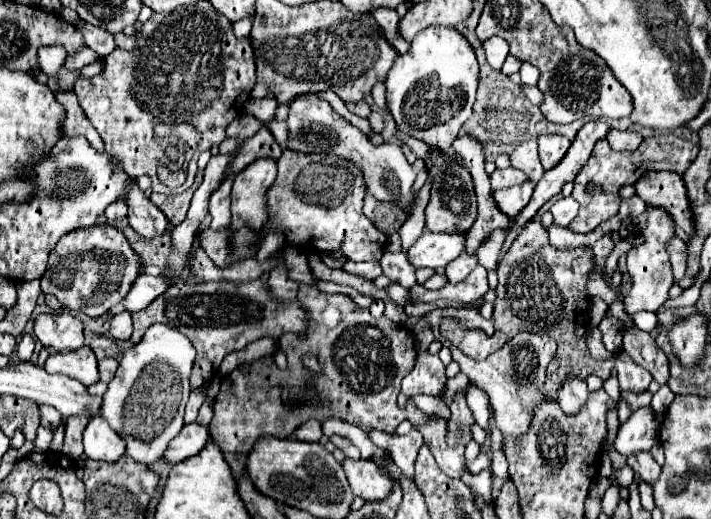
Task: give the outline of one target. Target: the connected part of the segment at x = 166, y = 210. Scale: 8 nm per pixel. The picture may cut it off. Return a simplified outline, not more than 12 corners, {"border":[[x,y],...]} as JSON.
{"border":[[198,171],[194,185],[182,195],[152,193],[150,201],[166,215],[172,227],[180,225],[192,195],[202,183]]}

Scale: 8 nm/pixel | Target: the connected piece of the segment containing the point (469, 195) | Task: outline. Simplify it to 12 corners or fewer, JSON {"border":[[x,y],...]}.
{"border":[[432,151],[426,229],[468,233],[478,215],[470,171]]}

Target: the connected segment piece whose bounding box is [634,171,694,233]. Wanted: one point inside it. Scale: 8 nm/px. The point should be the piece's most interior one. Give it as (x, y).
(665, 189)

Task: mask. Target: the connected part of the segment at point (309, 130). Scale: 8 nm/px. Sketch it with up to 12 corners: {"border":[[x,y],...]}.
{"border":[[316,93],[290,101],[286,149],[332,153],[376,199],[412,215],[416,171]]}

